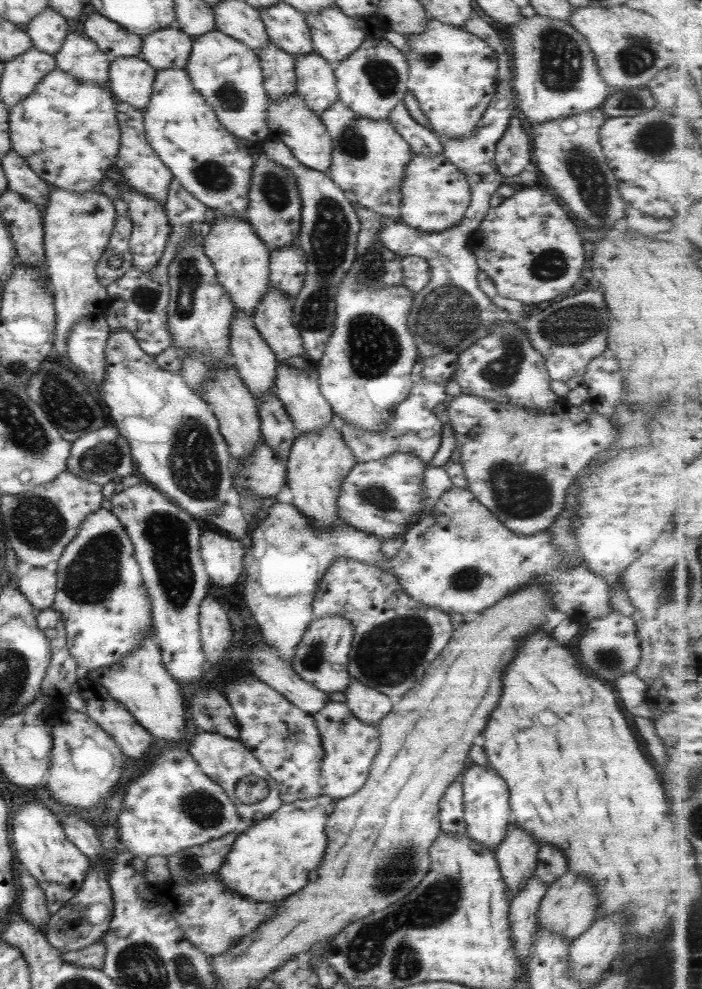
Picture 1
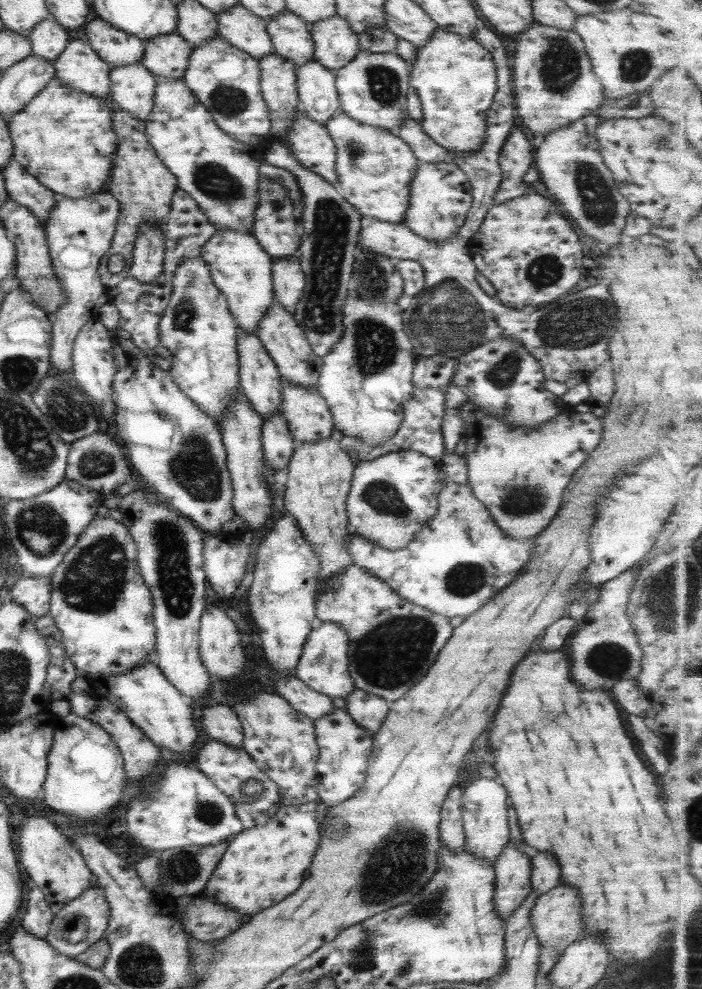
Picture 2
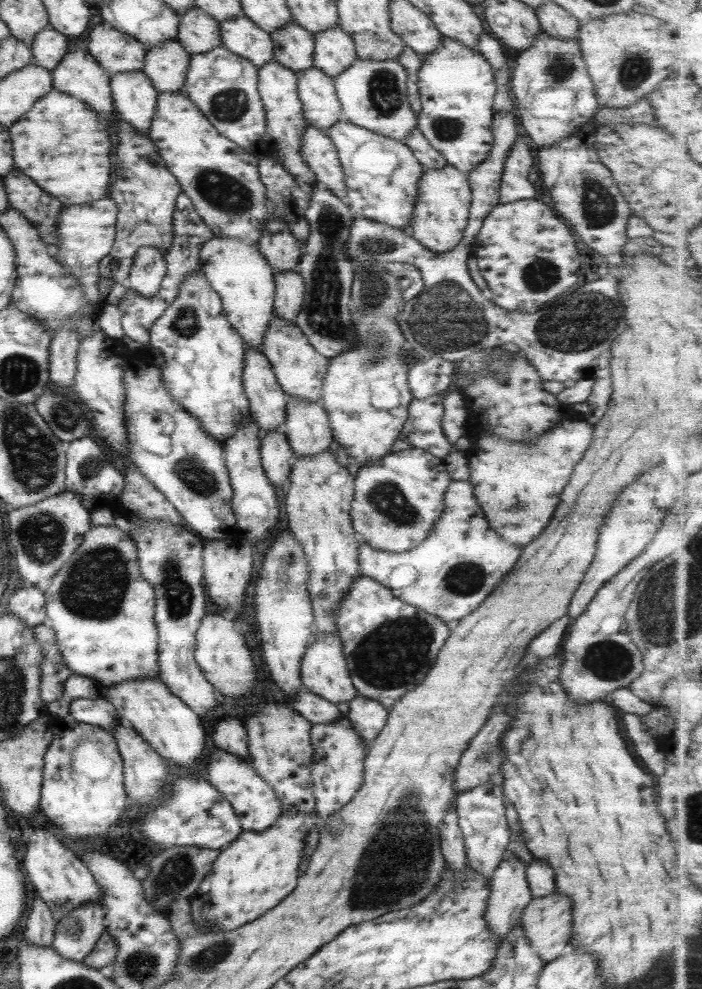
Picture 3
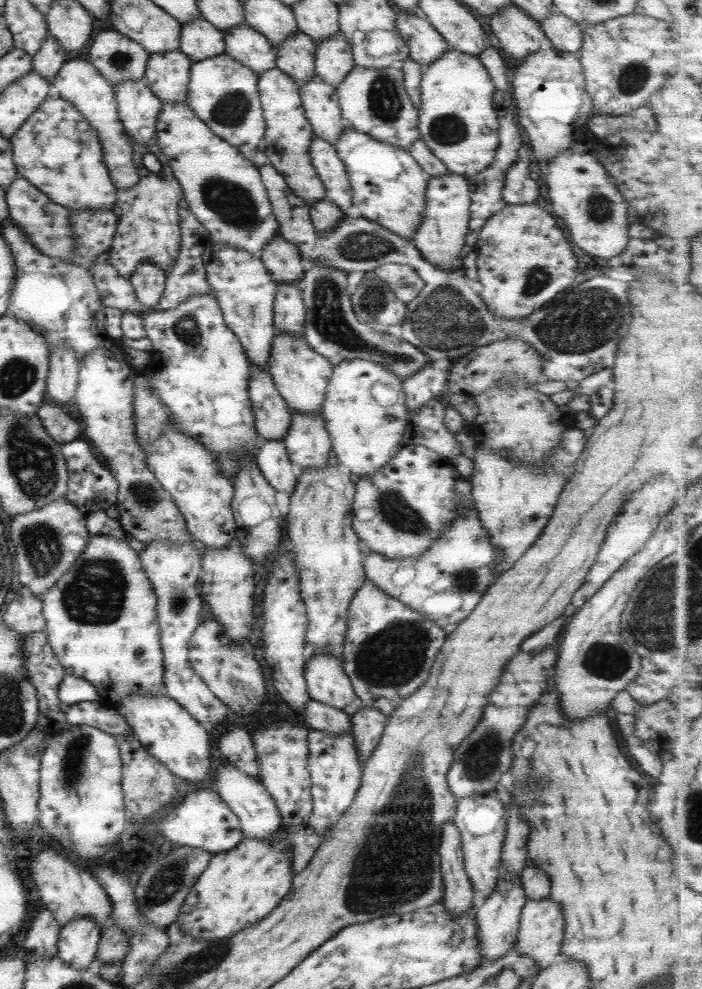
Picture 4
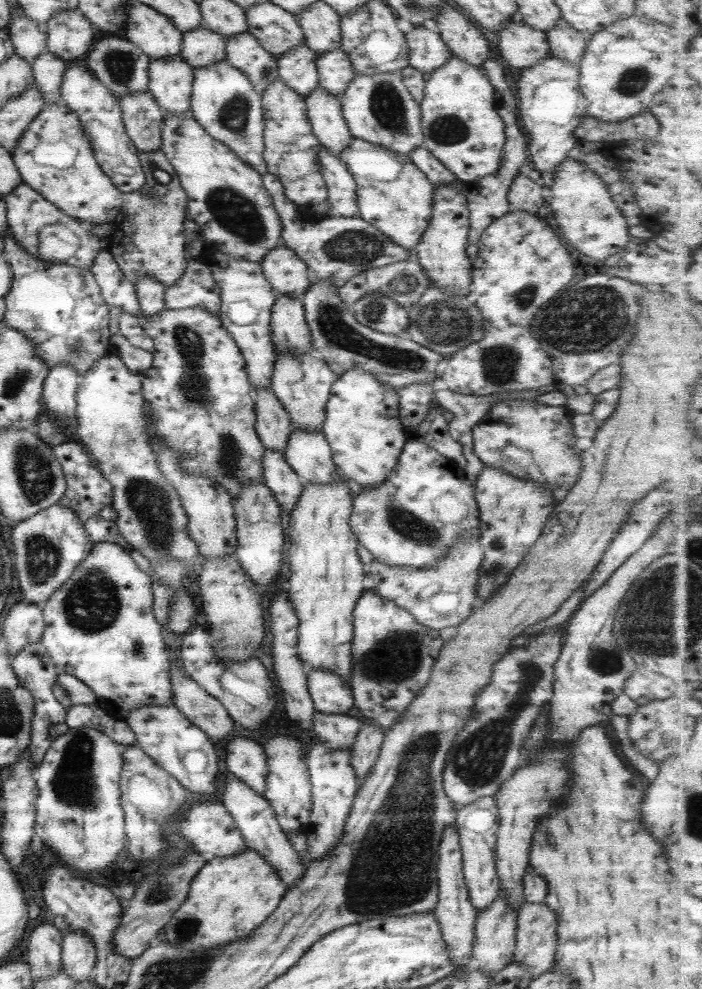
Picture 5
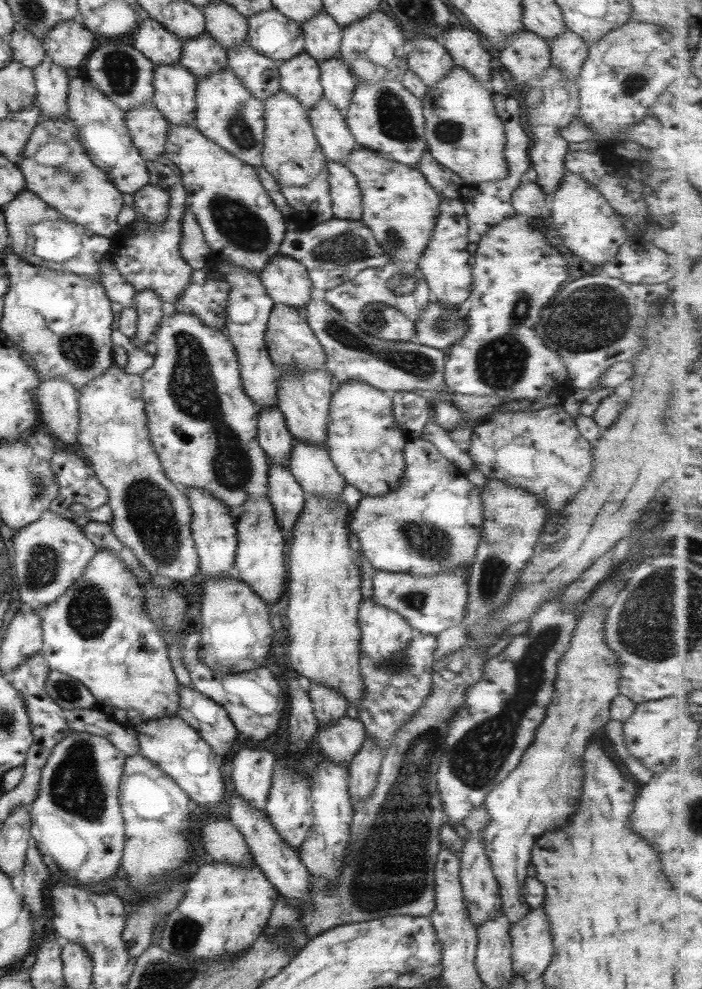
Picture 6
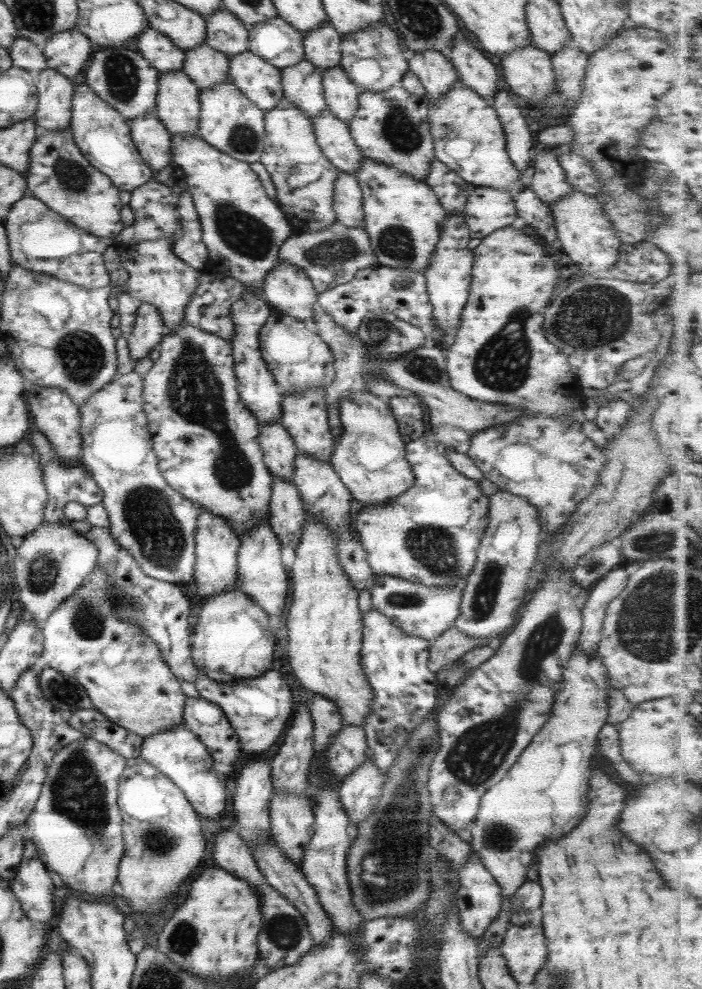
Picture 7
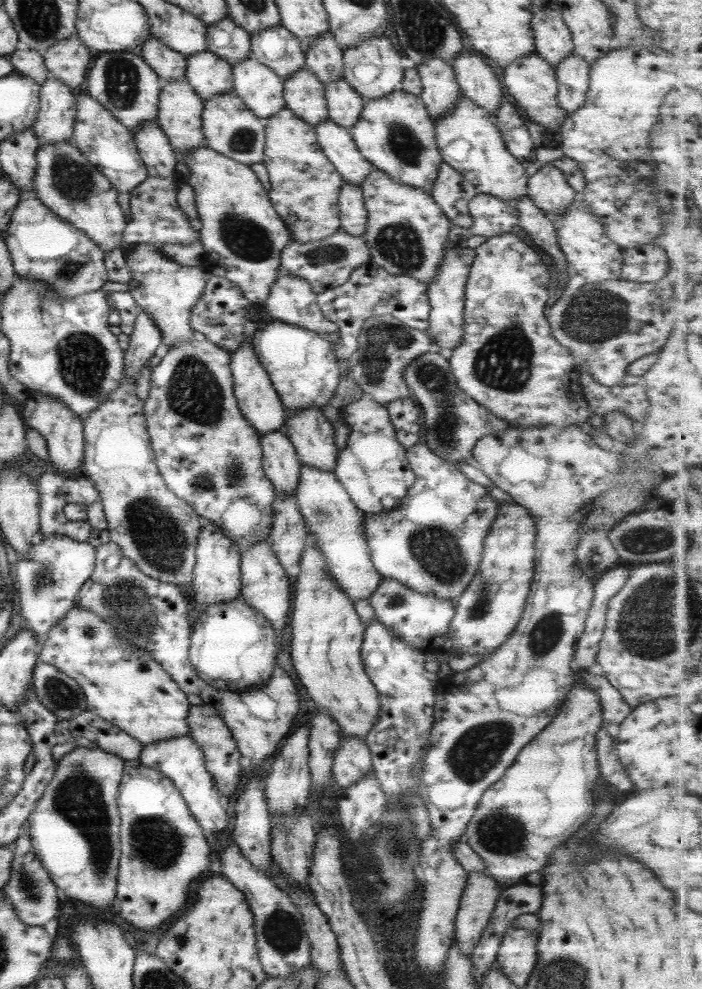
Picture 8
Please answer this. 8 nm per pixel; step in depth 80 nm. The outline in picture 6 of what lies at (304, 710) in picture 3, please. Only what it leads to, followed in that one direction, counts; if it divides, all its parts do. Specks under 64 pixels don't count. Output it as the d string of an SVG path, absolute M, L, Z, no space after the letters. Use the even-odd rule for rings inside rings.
M344 714L329 726L319 726L314 737L326 758L333 764L347 766L361 748L365 736L359 720Z

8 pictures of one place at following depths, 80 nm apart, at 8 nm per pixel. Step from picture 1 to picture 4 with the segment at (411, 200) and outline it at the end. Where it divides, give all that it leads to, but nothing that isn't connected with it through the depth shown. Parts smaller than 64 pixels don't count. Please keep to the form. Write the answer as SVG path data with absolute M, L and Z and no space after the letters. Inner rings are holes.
M446 172L441 176L429 176L425 187L425 206L422 210L422 219L420 220L417 230L413 233L412 243L420 252L422 258L427 263L435 265L437 269L452 270L459 267L459 262L464 254L464 238L468 229L468 220L470 212L468 206L470 203L470 190L468 189L468 181L452 172Z

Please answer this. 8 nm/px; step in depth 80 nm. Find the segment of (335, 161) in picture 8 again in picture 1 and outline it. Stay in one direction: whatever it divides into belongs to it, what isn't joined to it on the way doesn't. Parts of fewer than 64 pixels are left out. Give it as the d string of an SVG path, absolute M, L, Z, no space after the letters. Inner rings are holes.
M311 52L307 55L300 55L294 58L294 75L296 76L294 92L301 97L304 105L320 117L326 108L329 108L337 99L335 86L335 75L333 66L321 59L317 54Z

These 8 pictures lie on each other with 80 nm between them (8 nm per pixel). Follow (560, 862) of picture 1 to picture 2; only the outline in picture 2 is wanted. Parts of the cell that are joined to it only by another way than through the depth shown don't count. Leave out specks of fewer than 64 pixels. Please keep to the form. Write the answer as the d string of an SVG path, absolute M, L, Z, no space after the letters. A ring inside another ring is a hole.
M538 852L530 858L530 867L530 887L536 894L543 894L561 883L560 868L552 854Z

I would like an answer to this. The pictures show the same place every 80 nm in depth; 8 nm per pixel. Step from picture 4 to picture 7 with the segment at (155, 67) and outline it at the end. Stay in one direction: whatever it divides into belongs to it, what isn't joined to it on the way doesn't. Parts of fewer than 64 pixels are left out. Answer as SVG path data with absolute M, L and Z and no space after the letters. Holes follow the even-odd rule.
M182 70L159 72L157 86L153 115L159 119L159 123L165 127L165 131L169 133L170 137L195 134L199 116L199 90L193 81L189 80L189 77Z

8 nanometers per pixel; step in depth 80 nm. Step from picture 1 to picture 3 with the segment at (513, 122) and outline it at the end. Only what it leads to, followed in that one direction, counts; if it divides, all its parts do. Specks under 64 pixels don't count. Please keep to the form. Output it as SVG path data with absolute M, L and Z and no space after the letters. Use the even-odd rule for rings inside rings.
M518 136L503 163L500 178L501 189L498 191L500 204L533 198L538 185L529 183L527 179L527 174L532 167L533 157L531 157L529 147Z

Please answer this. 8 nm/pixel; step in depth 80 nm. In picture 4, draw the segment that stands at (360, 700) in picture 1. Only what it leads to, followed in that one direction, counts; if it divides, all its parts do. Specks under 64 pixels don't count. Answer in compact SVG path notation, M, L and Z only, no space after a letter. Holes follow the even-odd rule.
M362 705L350 716L350 733L357 749L357 760L361 765L377 747L387 719L376 708Z

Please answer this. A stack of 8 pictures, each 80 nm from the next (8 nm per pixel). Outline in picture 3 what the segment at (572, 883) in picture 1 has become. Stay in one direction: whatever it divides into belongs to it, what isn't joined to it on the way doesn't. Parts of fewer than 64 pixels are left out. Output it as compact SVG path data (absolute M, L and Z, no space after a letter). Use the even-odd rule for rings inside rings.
M553 892L547 896L532 898L520 914L523 936L545 964L569 952L572 902L562 894Z

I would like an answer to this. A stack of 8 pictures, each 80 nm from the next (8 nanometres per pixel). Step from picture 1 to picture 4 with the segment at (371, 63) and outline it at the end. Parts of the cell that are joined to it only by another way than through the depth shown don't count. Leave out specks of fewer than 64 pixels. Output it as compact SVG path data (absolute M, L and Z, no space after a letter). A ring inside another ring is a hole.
M354 66L336 86L341 117L351 128L365 133L377 142L395 144L406 149L420 138L417 109L411 104L402 85L399 68L363 68Z

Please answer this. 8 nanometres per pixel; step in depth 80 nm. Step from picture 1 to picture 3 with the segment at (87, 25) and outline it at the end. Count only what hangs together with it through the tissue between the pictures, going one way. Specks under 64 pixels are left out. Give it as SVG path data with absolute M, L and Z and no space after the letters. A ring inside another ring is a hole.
M105 23L91 28L84 48L109 77L116 72L141 70L146 52L137 39Z

